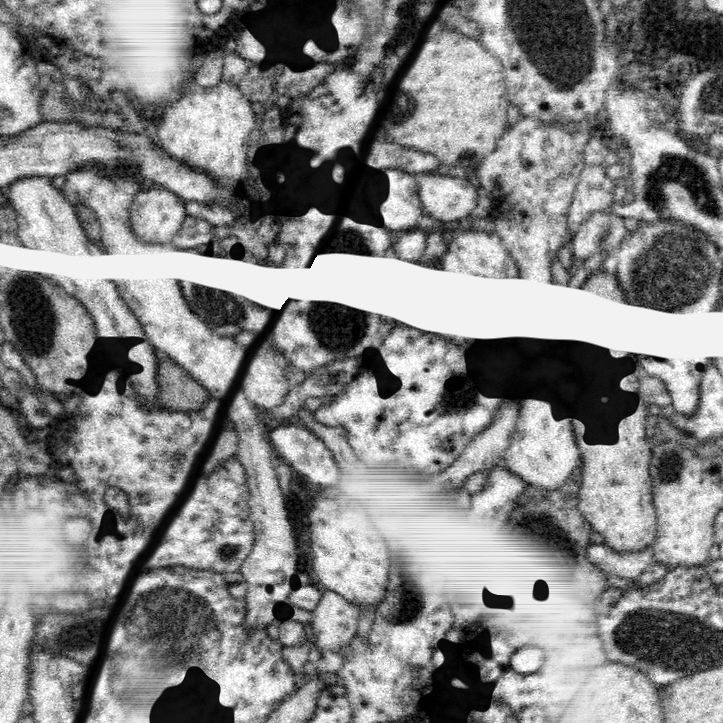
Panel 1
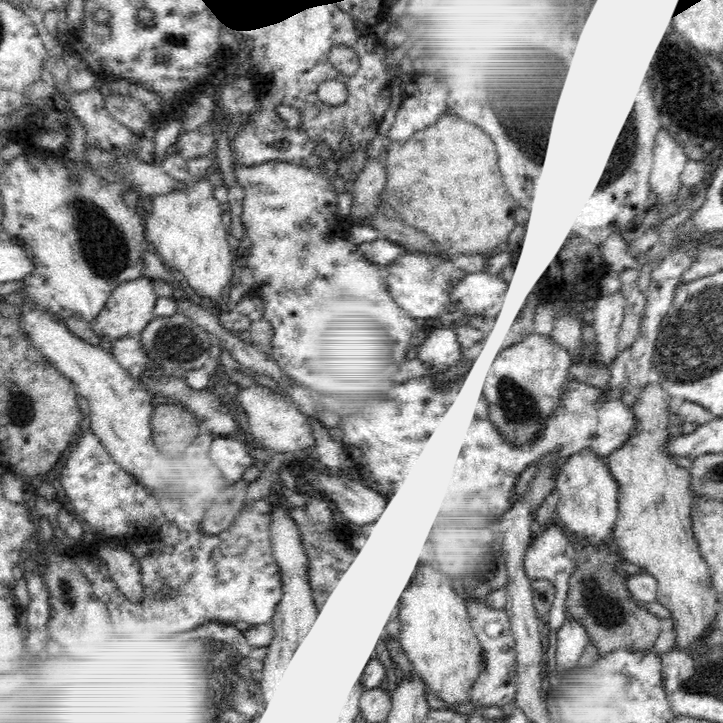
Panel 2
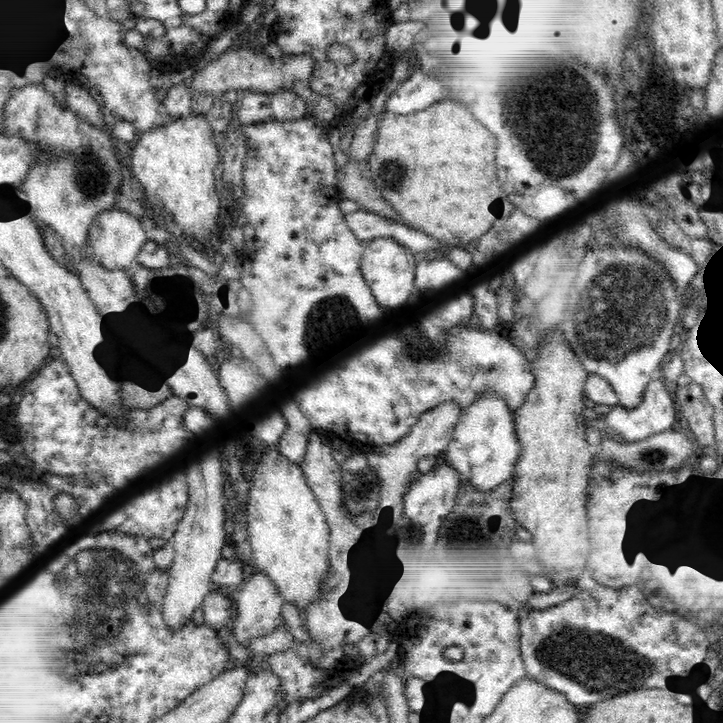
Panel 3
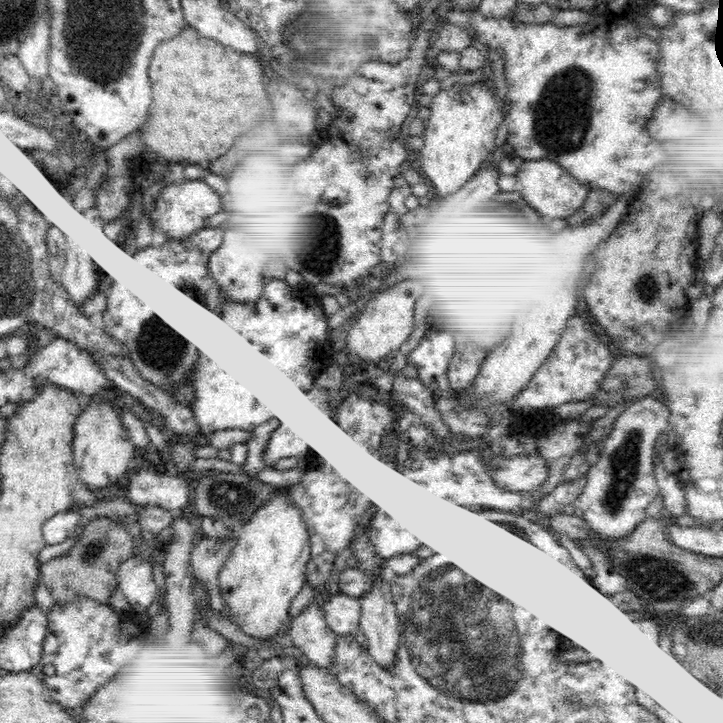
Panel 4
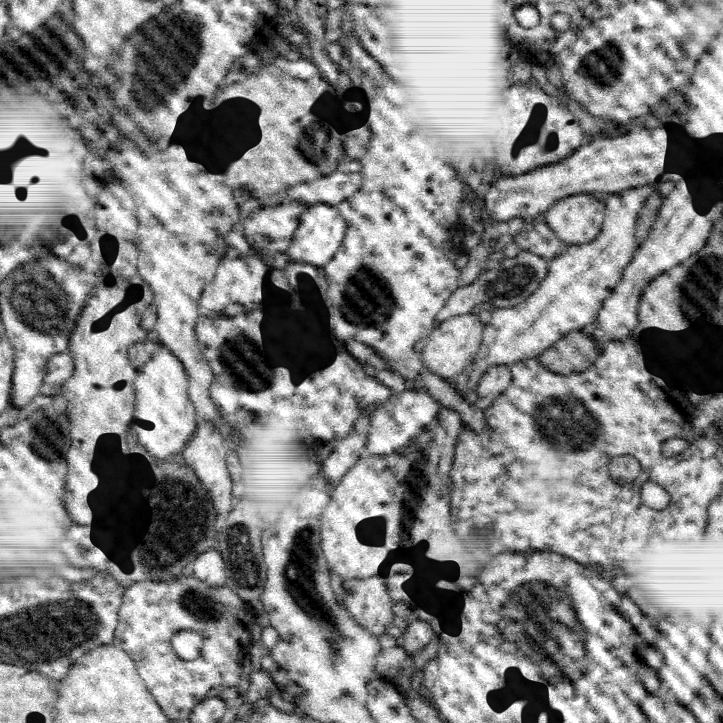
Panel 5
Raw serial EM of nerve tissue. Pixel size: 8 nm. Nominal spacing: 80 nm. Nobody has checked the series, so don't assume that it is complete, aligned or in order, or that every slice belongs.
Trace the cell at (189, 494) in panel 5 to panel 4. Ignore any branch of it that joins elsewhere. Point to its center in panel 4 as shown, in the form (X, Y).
(88, 570)

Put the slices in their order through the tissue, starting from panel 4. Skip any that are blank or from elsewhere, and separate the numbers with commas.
4, 2, 3, 1, 5

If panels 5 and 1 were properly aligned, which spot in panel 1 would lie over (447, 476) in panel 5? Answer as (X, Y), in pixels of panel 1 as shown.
(259, 498)

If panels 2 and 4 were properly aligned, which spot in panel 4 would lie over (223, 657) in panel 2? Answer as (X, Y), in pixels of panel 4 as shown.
(436, 585)

